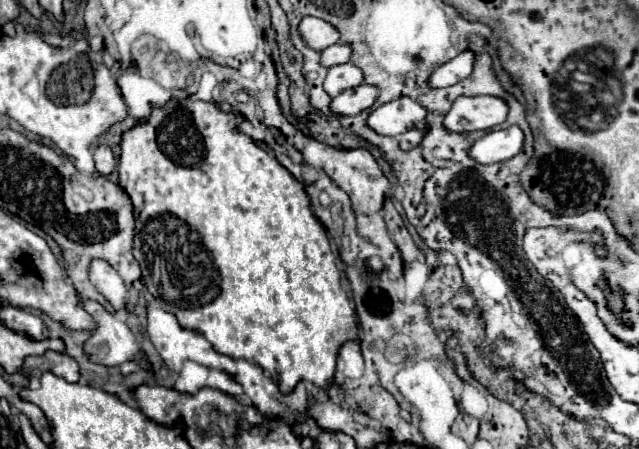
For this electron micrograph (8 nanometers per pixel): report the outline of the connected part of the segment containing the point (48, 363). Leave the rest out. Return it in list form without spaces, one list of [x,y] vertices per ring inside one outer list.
[[[46,350],[42,356],[28,358],[24,362],[24,374],[30,376],[30,370],[36,366],[40,372],[52,372],[52,374],[64,378],[66,382],[78,382],[78,378],[80,378],[78,362],[74,358],[70,358],[68,354]]]

